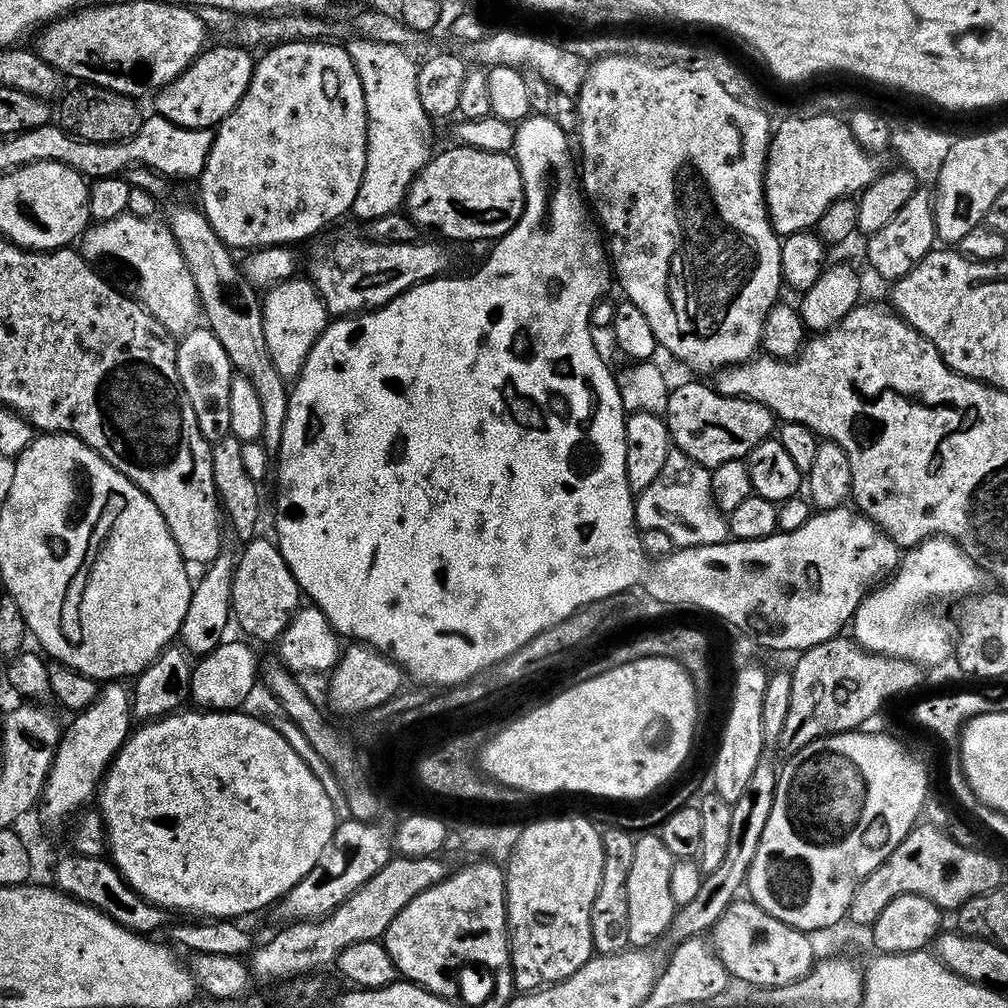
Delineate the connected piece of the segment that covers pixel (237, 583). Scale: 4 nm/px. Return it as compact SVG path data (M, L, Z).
M248 546L232 576L232 610L240 614L244 608L244 588L248 588L248 628L260 640L279 641L293 623L292 615L300 608L302 593L286 558L279 547Z

